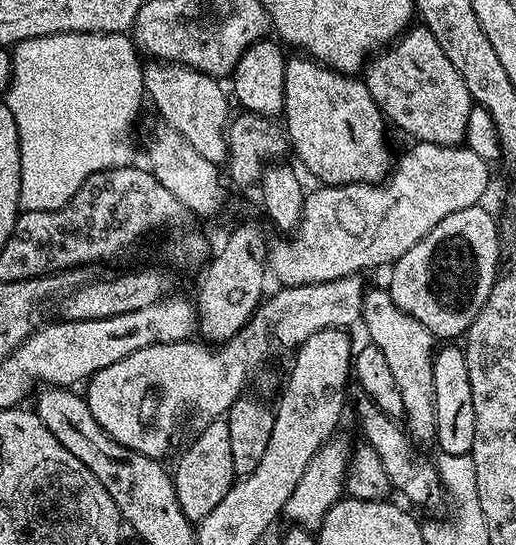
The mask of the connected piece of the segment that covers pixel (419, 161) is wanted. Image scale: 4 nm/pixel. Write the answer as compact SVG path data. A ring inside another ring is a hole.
M415 142L400 158L398 155L391 173L378 184L349 182L345 186L320 185L319 190L313 191L312 194L310 191L303 199L303 213L300 214L298 223L294 227L293 233L295 235L288 242L277 243L268 254L265 254L266 265L269 267L270 273L271 270L275 273L276 280L283 286L304 286L314 282L328 282L344 278L349 274L359 274L364 272L363 270L371 270L374 266L390 267L401 256L405 256L405 252L409 252L409 248L413 248L413 244L417 244L433 228L437 228L437 224L441 224L441 220L445 220L445 216L453 216L453 212L461 212L461 208L480 205L484 201L482 199L483 193L487 190L487 170L489 170L488 162L481 160L481 156L477 156L477 152L467 149L466 145L442 146L428 142Z

